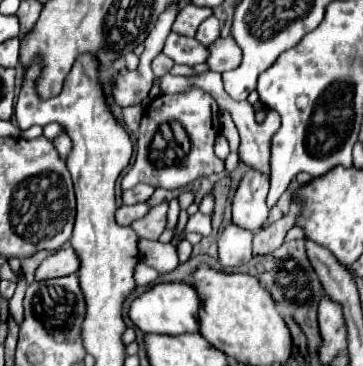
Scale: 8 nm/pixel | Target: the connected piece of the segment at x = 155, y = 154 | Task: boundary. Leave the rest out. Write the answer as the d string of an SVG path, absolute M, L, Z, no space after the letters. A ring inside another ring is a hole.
M193 89L183 95L155 97L149 103L149 107L145 109L145 115L141 119L141 127L137 133L137 157L135 157L133 167L121 179L121 189L131 189L137 183L157 185L157 177L159 177L159 187L181 189L201 175L221 173L225 169L225 165L213 151L217 133L219 133L219 107L209 93L205 93L201 89ZM173 121L177 121L185 129L189 143L191 143L189 151L181 149L181 145L175 145L175 141L171 141L171 139L157 137L157 131L163 125L171 125ZM177 153L181 153L181 157Z

